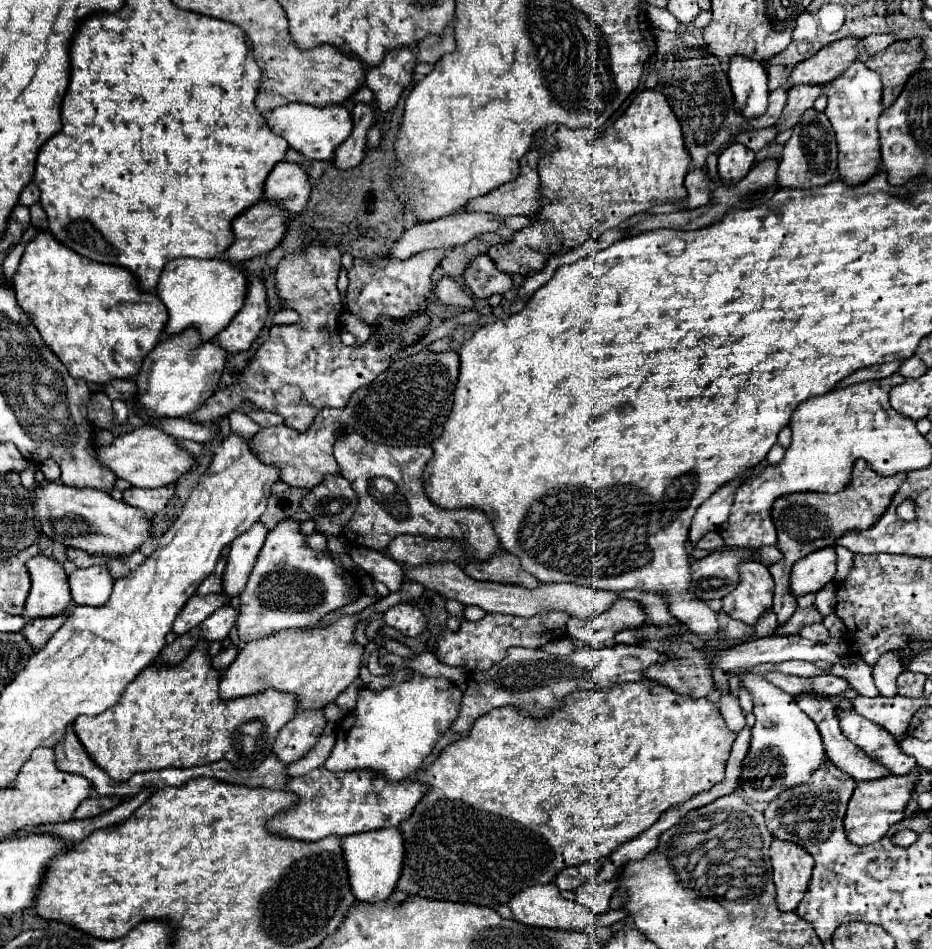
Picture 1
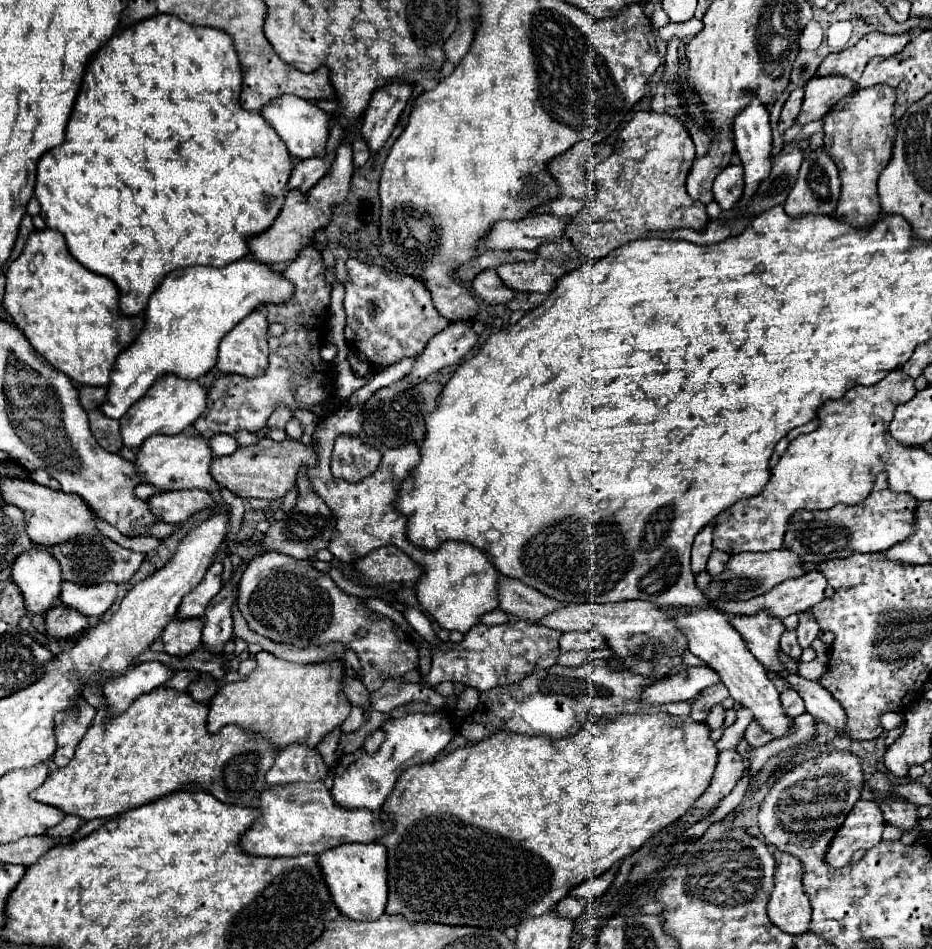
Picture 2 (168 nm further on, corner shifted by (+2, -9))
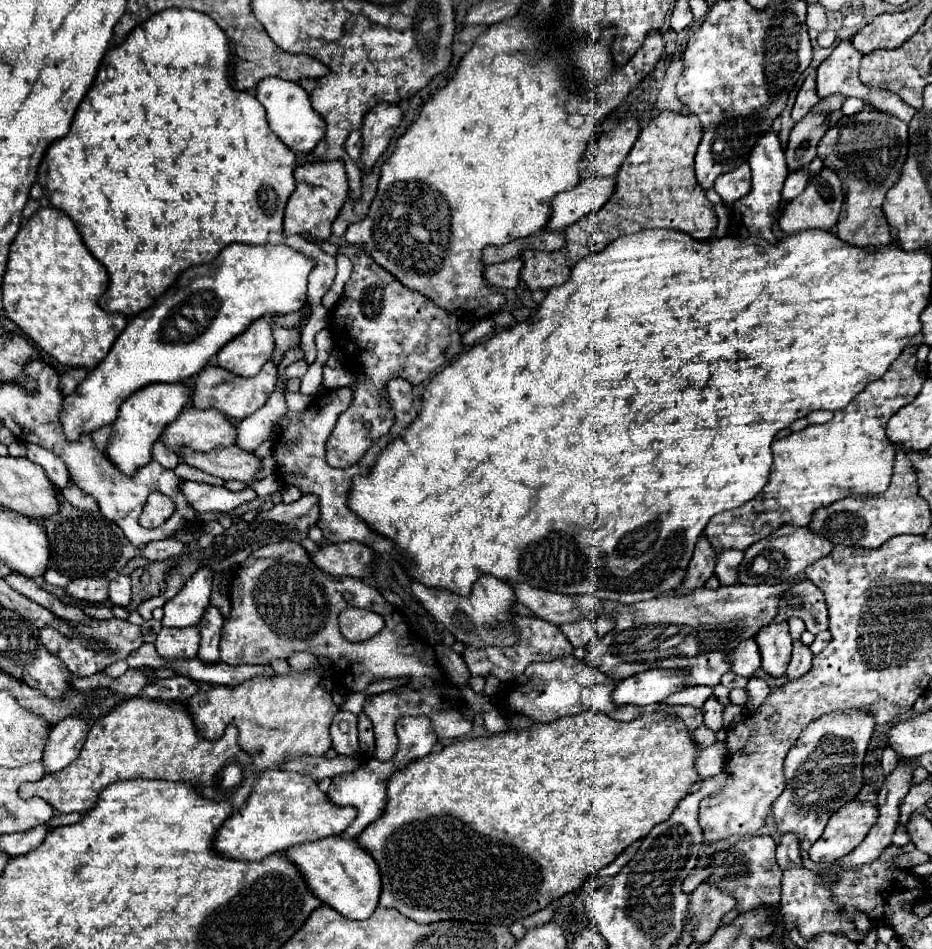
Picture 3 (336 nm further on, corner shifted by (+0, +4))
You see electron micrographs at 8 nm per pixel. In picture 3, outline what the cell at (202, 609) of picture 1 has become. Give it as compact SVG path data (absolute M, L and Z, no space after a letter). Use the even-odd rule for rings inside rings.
M162 627L162 631L154 641L154 647L160 653L160 657L164 657L166 661L174 661L174 659L196 657L198 643L200 643L198 627L188 627L188 629Z

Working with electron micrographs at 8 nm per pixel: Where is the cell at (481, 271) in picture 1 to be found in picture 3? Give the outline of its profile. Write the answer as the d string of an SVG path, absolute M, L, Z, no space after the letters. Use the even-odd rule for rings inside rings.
M510 259L506 263L496 263L496 265L488 265L484 269L484 279L494 285L494 287L502 287L502 289L514 289L518 285L518 277L520 277L520 269L522 269L522 259Z

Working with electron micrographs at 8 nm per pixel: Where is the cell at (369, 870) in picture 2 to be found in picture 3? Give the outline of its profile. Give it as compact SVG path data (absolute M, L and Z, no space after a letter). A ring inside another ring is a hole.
M336 835L290 847L284 855L304 873L304 879L308 879L308 889L312 889L322 903L336 909L340 915L348 919L368 919L378 907L380 873L376 861L370 857L370 853L360 849L354 839L340 839Z

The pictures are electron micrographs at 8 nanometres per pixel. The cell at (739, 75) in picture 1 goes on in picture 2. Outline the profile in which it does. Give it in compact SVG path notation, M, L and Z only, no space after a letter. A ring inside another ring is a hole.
M750 94L748 106L734 116L734 144L736 144L736 152L740 154L742 166L744 166L744 180L746 180L744 200L748 202L748 198L754 194L758 184L770 174L770 148L772 148L772 132L770 132L768 110L752 94Z

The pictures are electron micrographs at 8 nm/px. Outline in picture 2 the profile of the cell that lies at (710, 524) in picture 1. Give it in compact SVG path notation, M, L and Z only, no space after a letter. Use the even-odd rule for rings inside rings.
M714 524L704 526L694 538L694 546L692 546L692 570L694 570L694 574L706 568L706 560L712 552L712 534L714 534Z

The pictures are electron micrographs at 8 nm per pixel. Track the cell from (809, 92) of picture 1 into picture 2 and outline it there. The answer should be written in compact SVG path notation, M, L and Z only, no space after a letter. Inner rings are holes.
M824 76L812 78L804 86L804 102L802 110L796 118L796 124L808 124L814 120L822 120L824 114L844 96L854 90L854 82L840 76Z

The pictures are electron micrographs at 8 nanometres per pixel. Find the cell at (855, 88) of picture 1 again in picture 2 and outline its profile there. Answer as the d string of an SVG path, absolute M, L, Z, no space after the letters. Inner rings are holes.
M870 86L856 88L850 96L834 104L826 114L824 122L824 142L834 164L840 170L840 198L836 206L836 216L852 222L854 226L866 226L878 220L880 202L876 192L876 180L882 166L890 160L894 142L894 102L896 92L890 86Z

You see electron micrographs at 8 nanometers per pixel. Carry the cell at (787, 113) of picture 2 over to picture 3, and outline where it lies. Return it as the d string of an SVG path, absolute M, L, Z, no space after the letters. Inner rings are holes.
M810 73L802 85L802 89L798 91L794 109L792 109L792 119L800 121L814 105L820 103L820 97L816 97L816 73Z

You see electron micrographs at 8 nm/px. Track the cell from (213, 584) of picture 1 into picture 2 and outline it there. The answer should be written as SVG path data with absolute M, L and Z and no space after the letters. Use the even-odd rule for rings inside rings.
M214 561L207 570L204 580L184 600L178 610L180 618L200 618L208 606L208 602L222 588L223 565Z

